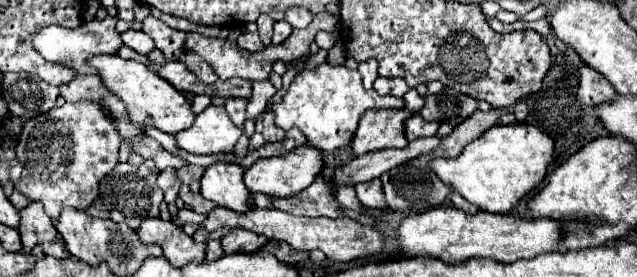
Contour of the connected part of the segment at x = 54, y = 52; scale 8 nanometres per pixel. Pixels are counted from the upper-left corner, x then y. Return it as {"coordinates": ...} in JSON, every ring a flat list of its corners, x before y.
{"coordinates":[[107,16,105,20,83,22,79,28,47,26,39,34,35,34,35,38,31,38,31,44,35,46,35,50,39,50,43,54,43,58,47,58,51,62,59,62,67,68,73,68,77,74,95,74,95,70,87,68,85,60,95,54,115,54,123,46,121,36,115,30,115,22,117,22,117,18]]}

